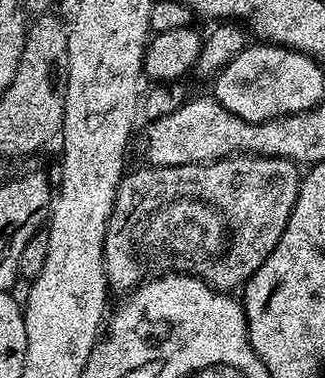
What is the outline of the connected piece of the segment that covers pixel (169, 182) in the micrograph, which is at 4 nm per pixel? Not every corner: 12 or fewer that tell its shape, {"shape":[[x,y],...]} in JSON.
{"shape":[[238,153],[117,186],[110,292],[149,267],[218,291],[279,245],[299,167]]}

